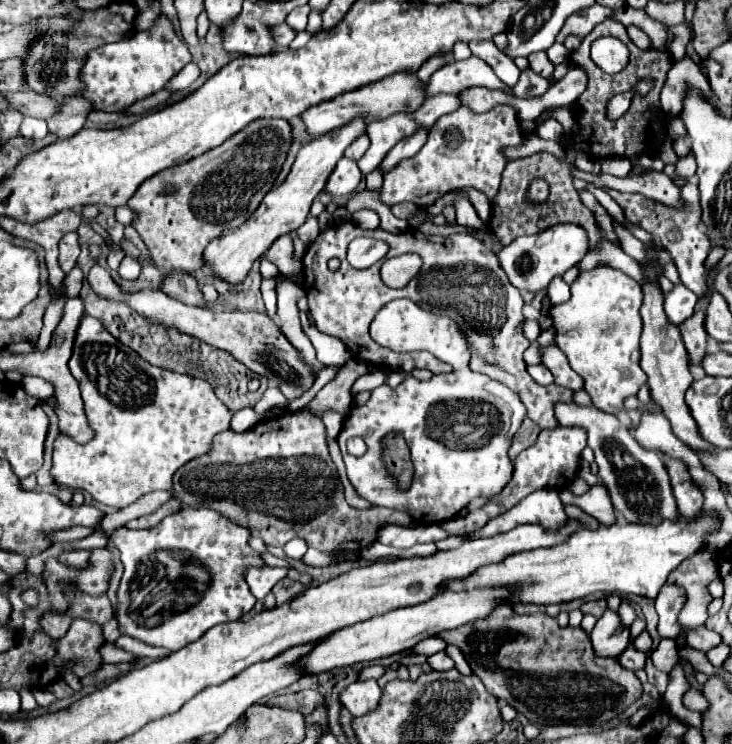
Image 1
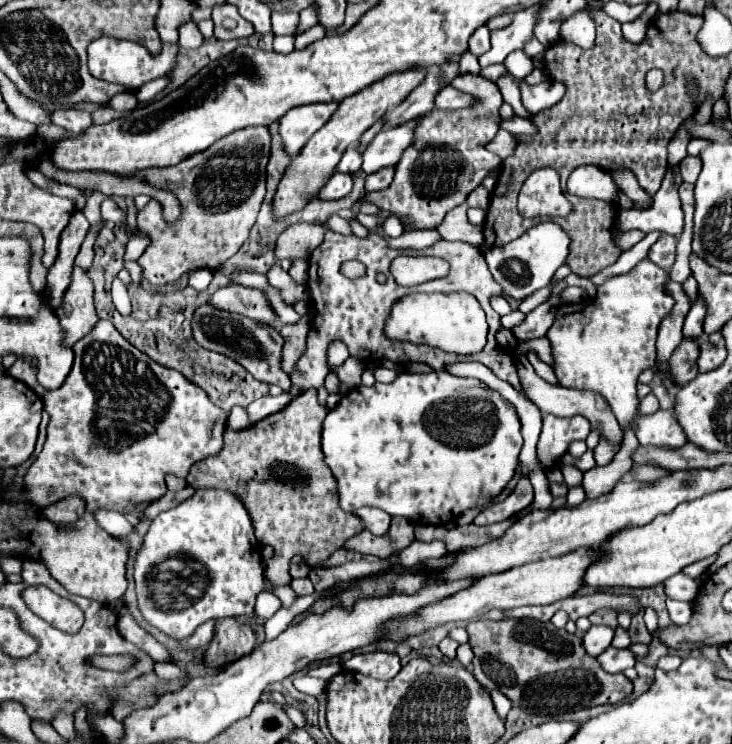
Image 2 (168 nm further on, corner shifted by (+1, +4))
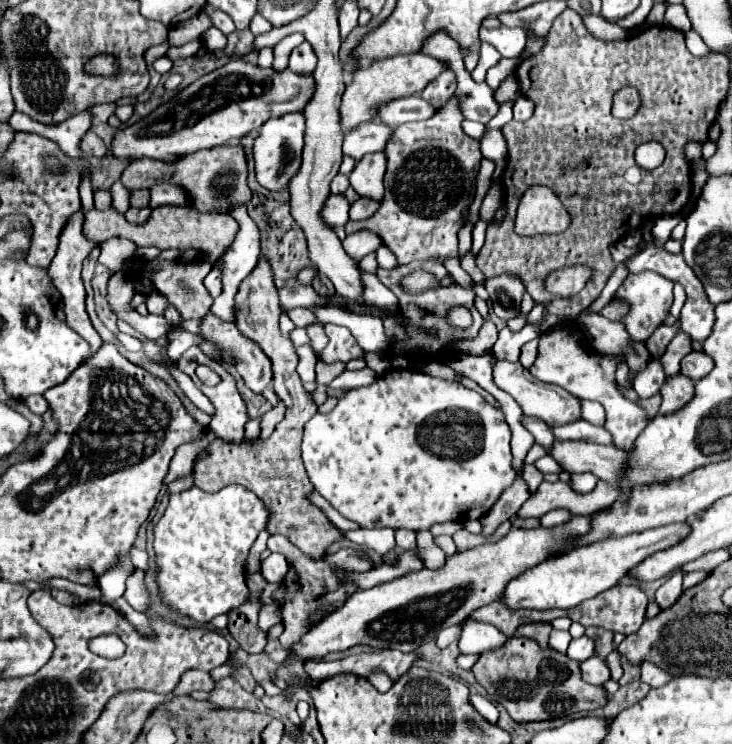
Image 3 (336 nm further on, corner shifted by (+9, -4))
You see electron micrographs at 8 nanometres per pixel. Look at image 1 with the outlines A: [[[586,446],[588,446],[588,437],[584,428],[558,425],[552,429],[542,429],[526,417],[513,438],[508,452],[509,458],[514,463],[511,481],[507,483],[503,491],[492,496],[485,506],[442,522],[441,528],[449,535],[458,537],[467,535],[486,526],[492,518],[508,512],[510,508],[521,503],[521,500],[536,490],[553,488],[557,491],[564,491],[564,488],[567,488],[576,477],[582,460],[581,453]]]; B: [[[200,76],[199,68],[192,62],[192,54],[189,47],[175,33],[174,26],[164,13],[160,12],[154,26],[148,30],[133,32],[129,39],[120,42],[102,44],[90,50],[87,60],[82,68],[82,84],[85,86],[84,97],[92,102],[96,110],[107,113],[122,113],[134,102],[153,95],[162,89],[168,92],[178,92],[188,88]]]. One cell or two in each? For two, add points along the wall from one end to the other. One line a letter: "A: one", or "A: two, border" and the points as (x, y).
A: two, border (541, 428), (536, 440), (526, 447), (513, 462)
B: two, border (191, 61), (176, 74), (164, 88)

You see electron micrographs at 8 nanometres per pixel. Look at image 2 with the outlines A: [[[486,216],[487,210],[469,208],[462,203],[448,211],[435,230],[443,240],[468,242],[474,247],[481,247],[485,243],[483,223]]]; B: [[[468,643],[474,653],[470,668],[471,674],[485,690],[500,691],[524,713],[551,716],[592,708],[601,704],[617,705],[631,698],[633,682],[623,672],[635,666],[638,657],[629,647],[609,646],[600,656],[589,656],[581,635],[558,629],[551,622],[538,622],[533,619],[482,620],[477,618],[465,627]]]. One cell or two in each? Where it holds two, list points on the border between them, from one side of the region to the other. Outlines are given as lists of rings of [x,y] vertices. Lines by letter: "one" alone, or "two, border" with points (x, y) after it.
A: two, border (468, 207), (466, 218), (474, 225), (482, 227)
B: two, border (597, 657), (597, 661), (606, 671), (622, 673)

